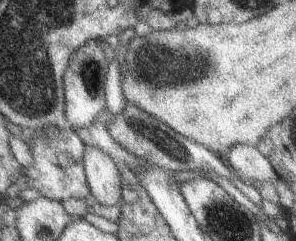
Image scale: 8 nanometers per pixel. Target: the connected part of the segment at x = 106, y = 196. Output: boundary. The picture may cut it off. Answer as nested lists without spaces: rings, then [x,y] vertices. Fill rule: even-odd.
[[[84,144],[82,155],[86,186],[94,204],[111,207],[119,202],[121,182],[116,162],[106,153]]]

